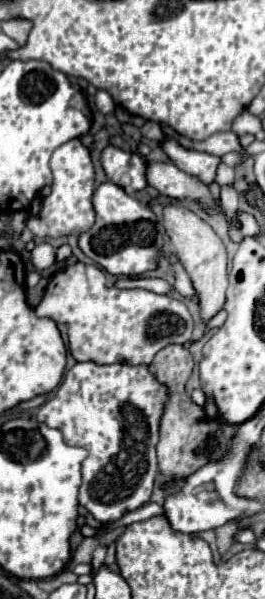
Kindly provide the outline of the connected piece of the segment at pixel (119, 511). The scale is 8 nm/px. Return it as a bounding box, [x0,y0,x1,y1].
[37,361,169,523]

